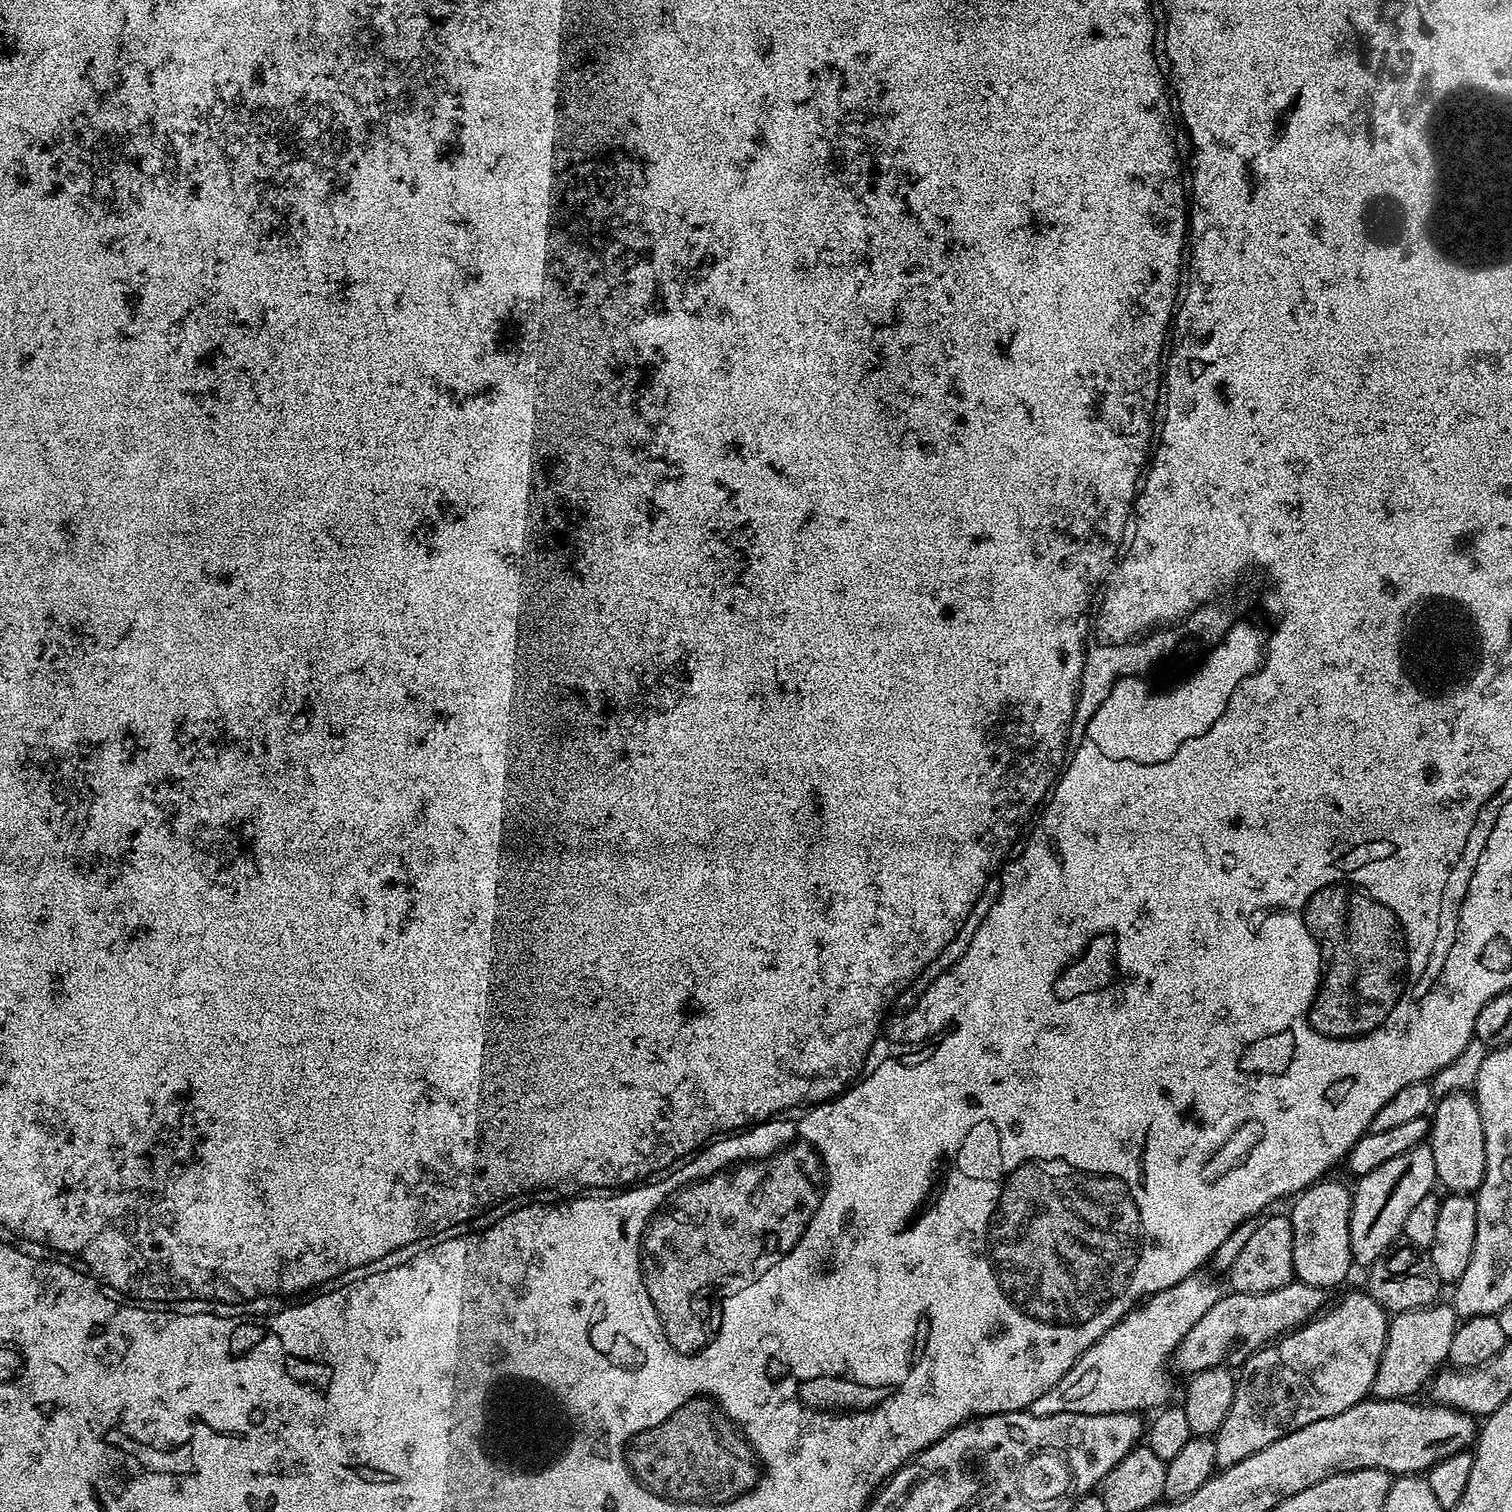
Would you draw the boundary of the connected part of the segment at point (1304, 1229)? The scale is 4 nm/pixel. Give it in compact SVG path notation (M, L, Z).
M1324 1178L1305 1188L1291 1201L1290 1219L1294 1230L1295 1279L1315 1288L1333 1290L1354 1268L1350 1250L1352 1192L1333 1178Z

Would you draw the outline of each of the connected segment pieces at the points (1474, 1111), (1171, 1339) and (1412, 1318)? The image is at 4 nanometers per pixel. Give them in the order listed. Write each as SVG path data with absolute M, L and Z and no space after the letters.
M1454 1090L1435 1101L1430 1116L1430 1147L1434 1154L1436 1179L1441 1185L1448 1187L1449 1193L1479 1192L1486 1174L1486 1134L1480 1108L1471 1091Z
M1204 1274L1188 1276L1182 1282L1178 1282L1174 1286L1170 1286L1166 1290L1156 1292L1147 1300L1139 1303L1136 1307L1131 1308L1114 1326L1110 1326L1110 1330L1106 1330L1106 1334L1102 1338L1098 1338L1098 1342L1094 1346L1090 1346L1078 1358L1078 1362L1074 1362L1072 1369L1061 1378L1057 1384L1050 1386L1050 1390L1046 1390L1046 1394L1042 1394L1042 1398L1038 1398L1038 1402L1034 1402L1030 1411L1035 1416L1049 1416L1050 1414L1118 1414L1119 1412L1143 1413L1143 1408L1159 1409L1161 1406L1167 1405L1168 1400L1168 1372L1164 1367L1169 1367L1170 1361L1173 1359L1176 1347L1182 1342L1182 1338L1186 1338L1186 1334L1190 1334L1190 1330L1194 1326L1194 1322L1198 1322L1198 1318L1202 1318L1202 1314L1206 1314L1206 1310L1210 1310L1210 1306L1214 1306L1214 1302L1219 1300L1222 1295L1222 1289L1212 1280L1207 1280Z
M1437 1302L1427 1308L1395 1313L1388 1321L1388 1337L1374 1374L1371 1395L1381 1400L1415 1397L1415 1392L1423 1384L1425 1387L1447 1361L1457 1323L1457 1314L1448 1302Z

